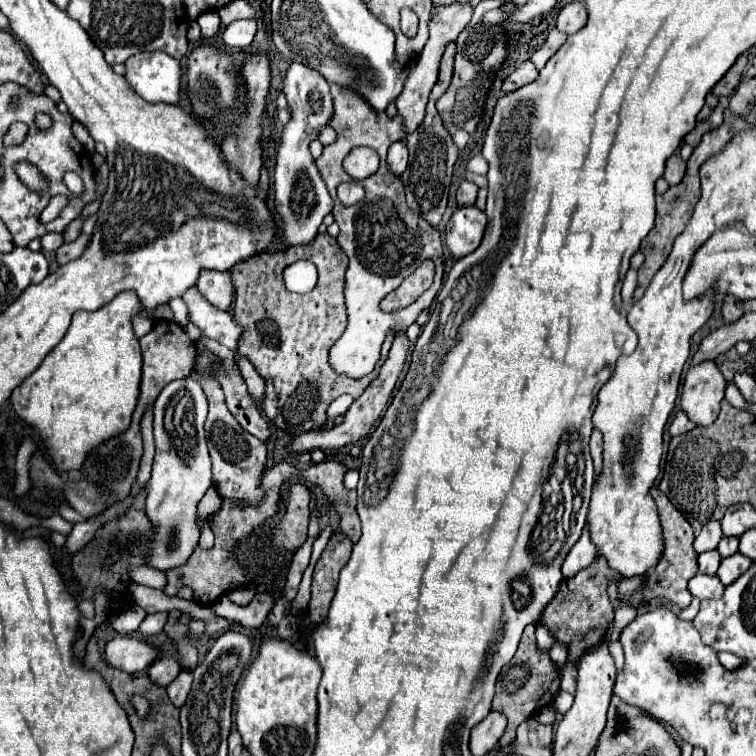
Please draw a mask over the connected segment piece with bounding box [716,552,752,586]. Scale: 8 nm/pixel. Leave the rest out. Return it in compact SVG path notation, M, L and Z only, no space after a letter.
M736 552L736 554L732 554L732 558L722 558L722 564L720 564L720 568L718 568L716 574L718 574L720 582L722 582L724 586L728 586L728 584L732 584L736 578L740 578L740 576L750 568L750 564L752 564L750 558L746 558L744 554Z

